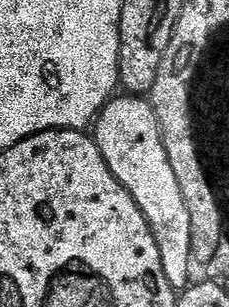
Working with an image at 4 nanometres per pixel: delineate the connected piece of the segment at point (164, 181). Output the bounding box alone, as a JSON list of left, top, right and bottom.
[96,94,195,291]

